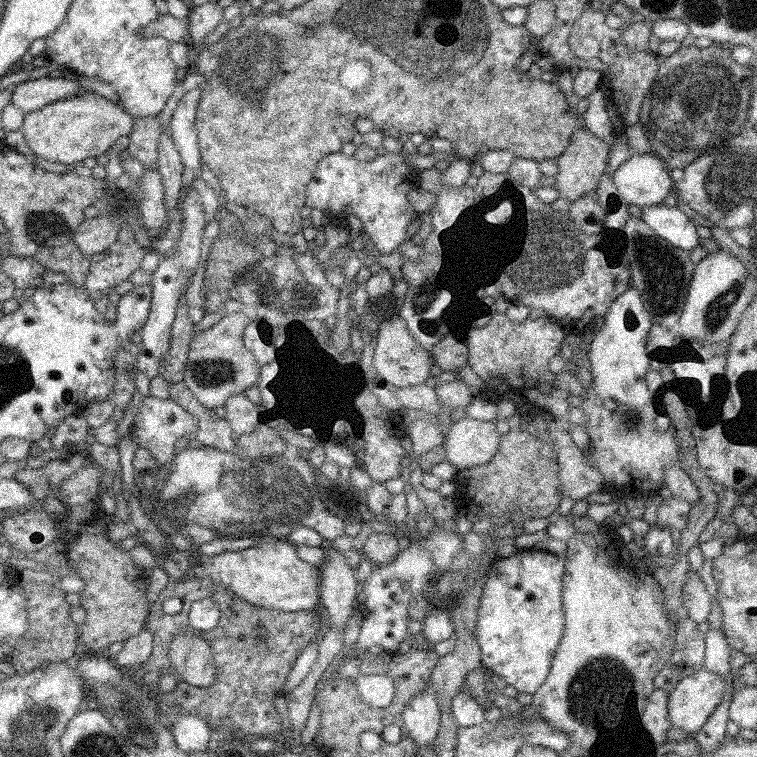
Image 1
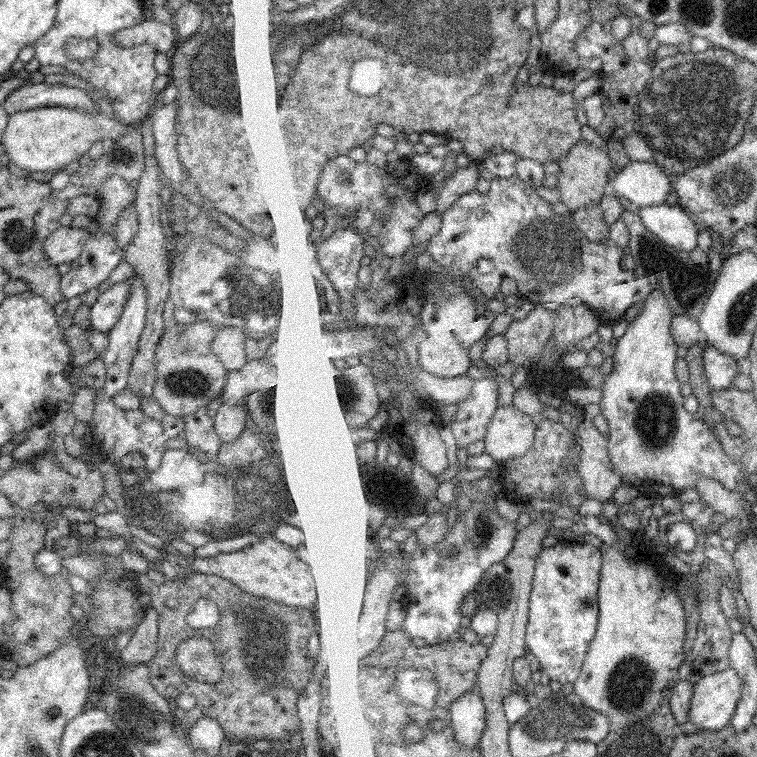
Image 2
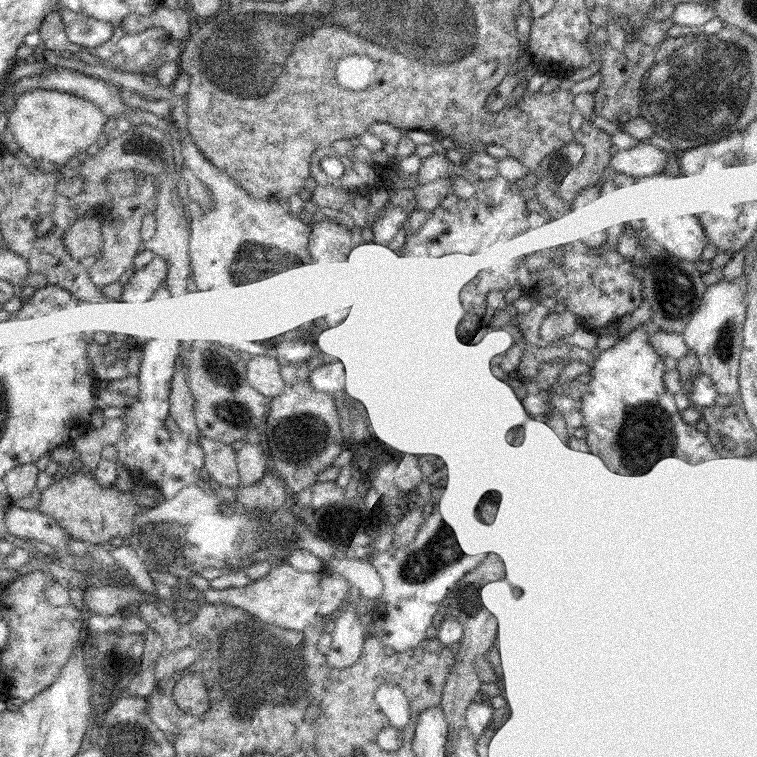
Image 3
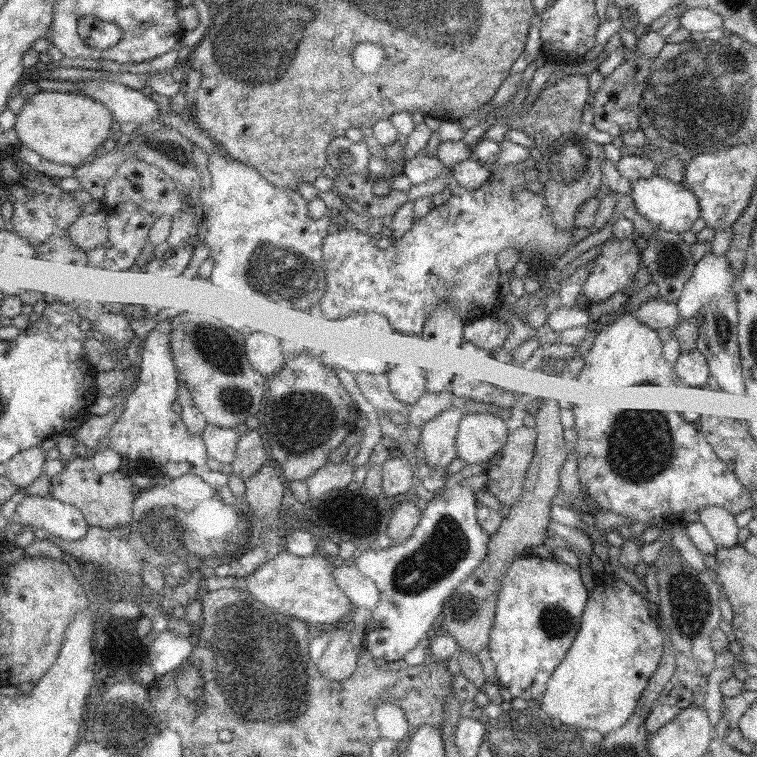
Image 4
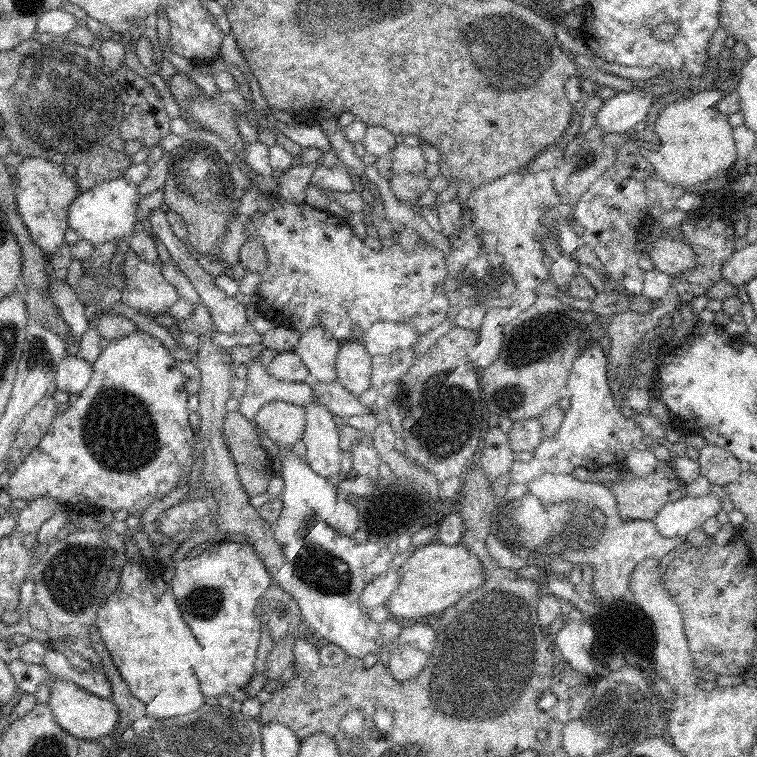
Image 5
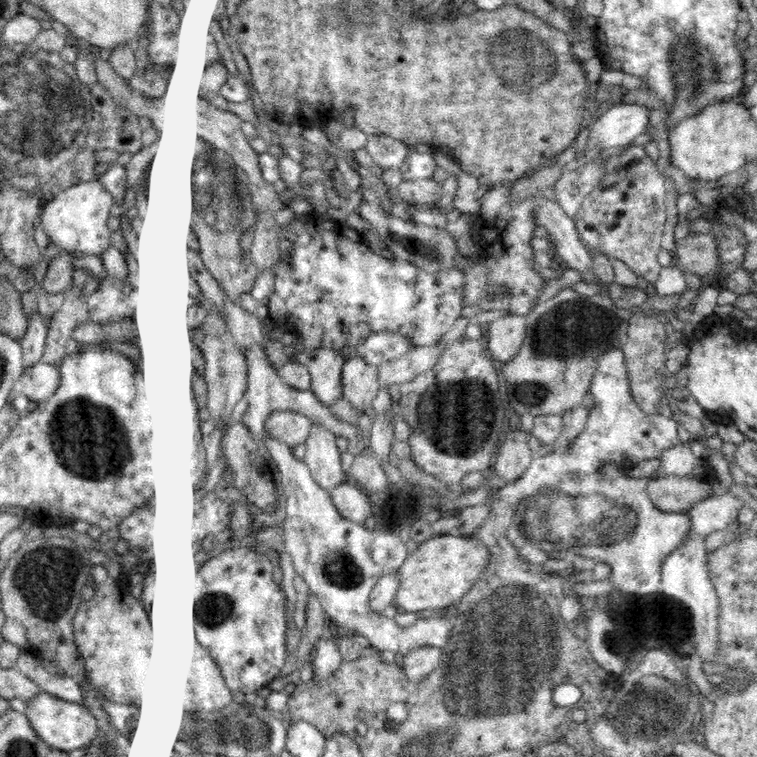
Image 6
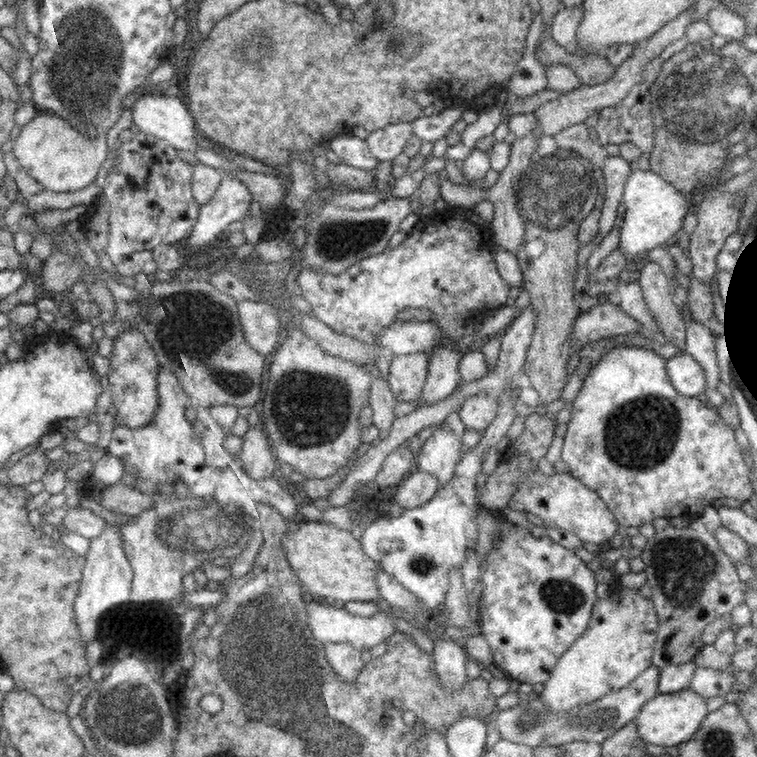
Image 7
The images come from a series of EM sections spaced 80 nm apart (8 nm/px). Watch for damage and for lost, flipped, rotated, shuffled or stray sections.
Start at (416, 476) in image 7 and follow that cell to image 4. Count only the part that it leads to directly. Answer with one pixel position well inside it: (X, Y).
(406, 518)

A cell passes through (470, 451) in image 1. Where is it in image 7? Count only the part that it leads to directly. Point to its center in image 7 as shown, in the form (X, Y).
(478, 412)

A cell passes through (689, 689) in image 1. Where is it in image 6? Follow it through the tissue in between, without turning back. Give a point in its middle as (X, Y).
(64, 726)

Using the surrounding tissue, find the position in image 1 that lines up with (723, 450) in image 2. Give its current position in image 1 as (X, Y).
(704, 455)

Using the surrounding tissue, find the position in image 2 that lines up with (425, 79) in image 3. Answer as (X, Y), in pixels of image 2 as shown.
(441, 82)

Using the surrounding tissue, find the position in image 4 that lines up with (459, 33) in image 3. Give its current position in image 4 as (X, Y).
(468, 22)

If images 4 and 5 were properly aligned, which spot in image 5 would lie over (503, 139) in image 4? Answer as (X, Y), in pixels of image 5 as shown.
(262, 143)

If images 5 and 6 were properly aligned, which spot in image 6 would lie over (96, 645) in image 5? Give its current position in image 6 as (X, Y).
(71, 652)

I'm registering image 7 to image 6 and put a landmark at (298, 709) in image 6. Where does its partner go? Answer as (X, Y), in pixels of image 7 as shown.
(475, 698)

